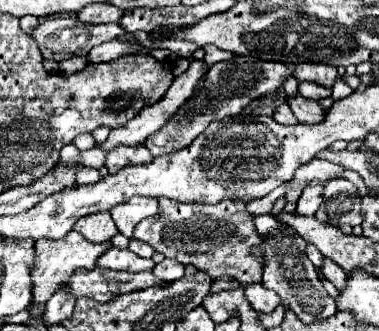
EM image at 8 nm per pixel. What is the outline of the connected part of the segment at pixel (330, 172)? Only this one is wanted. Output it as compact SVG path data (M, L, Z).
M314 158L312 162L300 166L296 170L296 174L284 182L284 186L288 190L294 190L294 188L306 188L306 186L324 186L326 182L330 182L332 178L336 178L340 172L344 172L346 168L344 166L336 166L332 162L326 162L326 160L320 160L320 158Z

